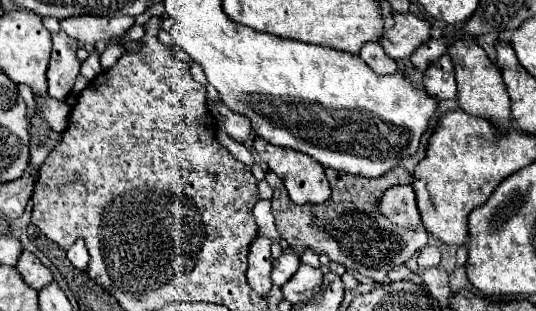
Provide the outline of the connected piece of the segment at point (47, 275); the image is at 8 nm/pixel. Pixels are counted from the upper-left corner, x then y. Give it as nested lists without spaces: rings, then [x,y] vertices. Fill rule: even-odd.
[[[22,252],[18,264],[16,264],[18,272],[22,274],[24,282],[34,288],[36,292],[40,292],[42,288],[46,288],[52,282],[52,272],[32,254],[32,252]]]

